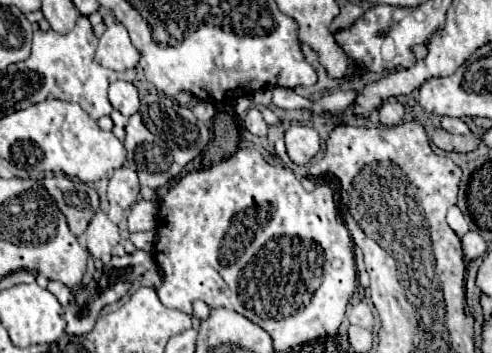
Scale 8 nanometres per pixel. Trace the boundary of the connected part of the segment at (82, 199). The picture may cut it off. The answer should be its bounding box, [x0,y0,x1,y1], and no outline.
[41,175,99,235]

